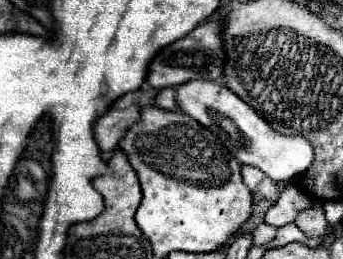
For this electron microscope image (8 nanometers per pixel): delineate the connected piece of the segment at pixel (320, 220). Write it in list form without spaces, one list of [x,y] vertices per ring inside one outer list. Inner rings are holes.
[[[311,205],[307,209],[303,209],[297,219],[295,225],[307,235],[307,237],[321,237],[327,229],[327,219],[323,213],[323,205]]]

